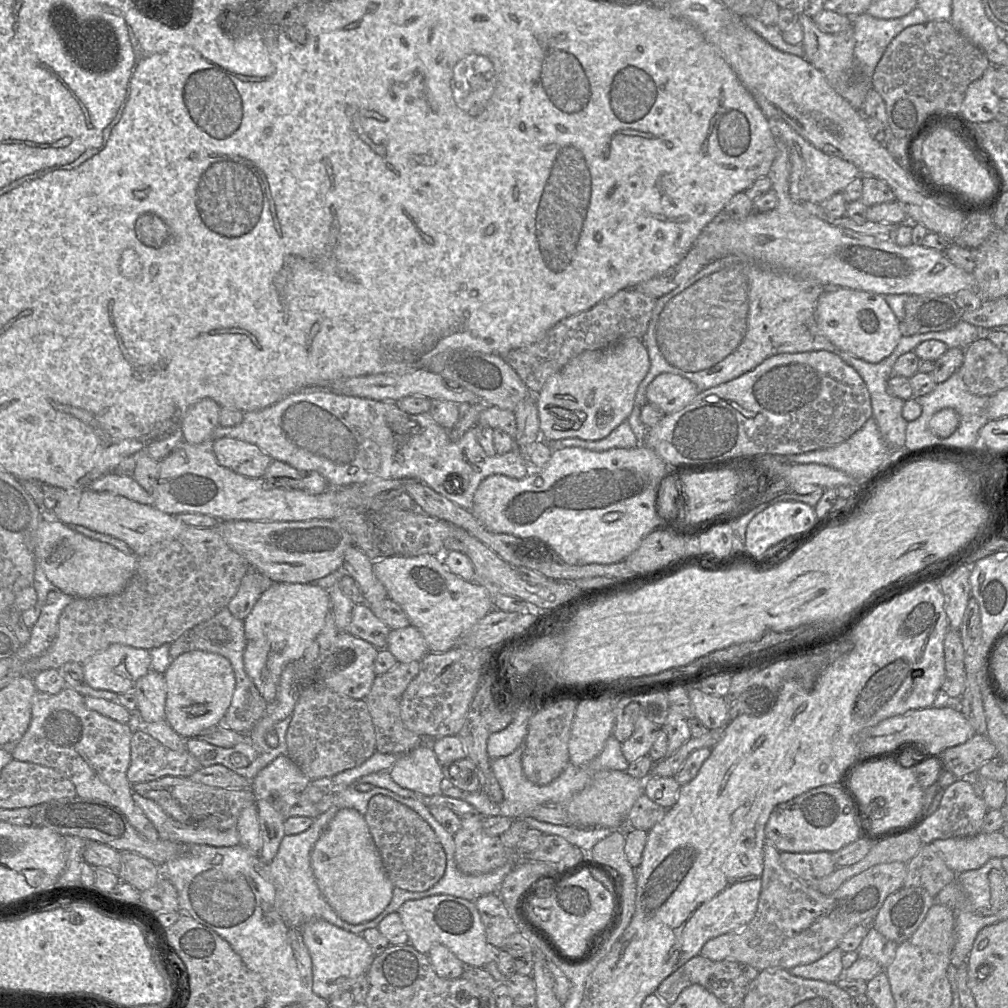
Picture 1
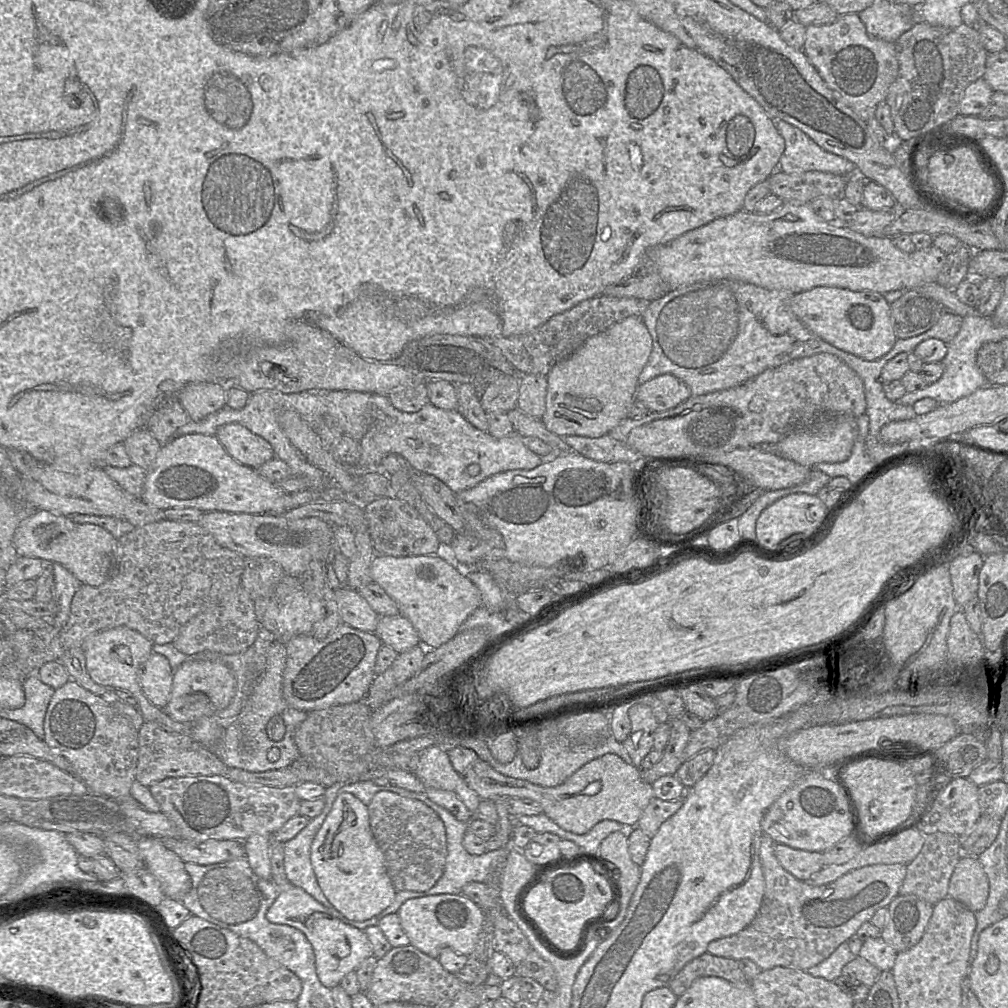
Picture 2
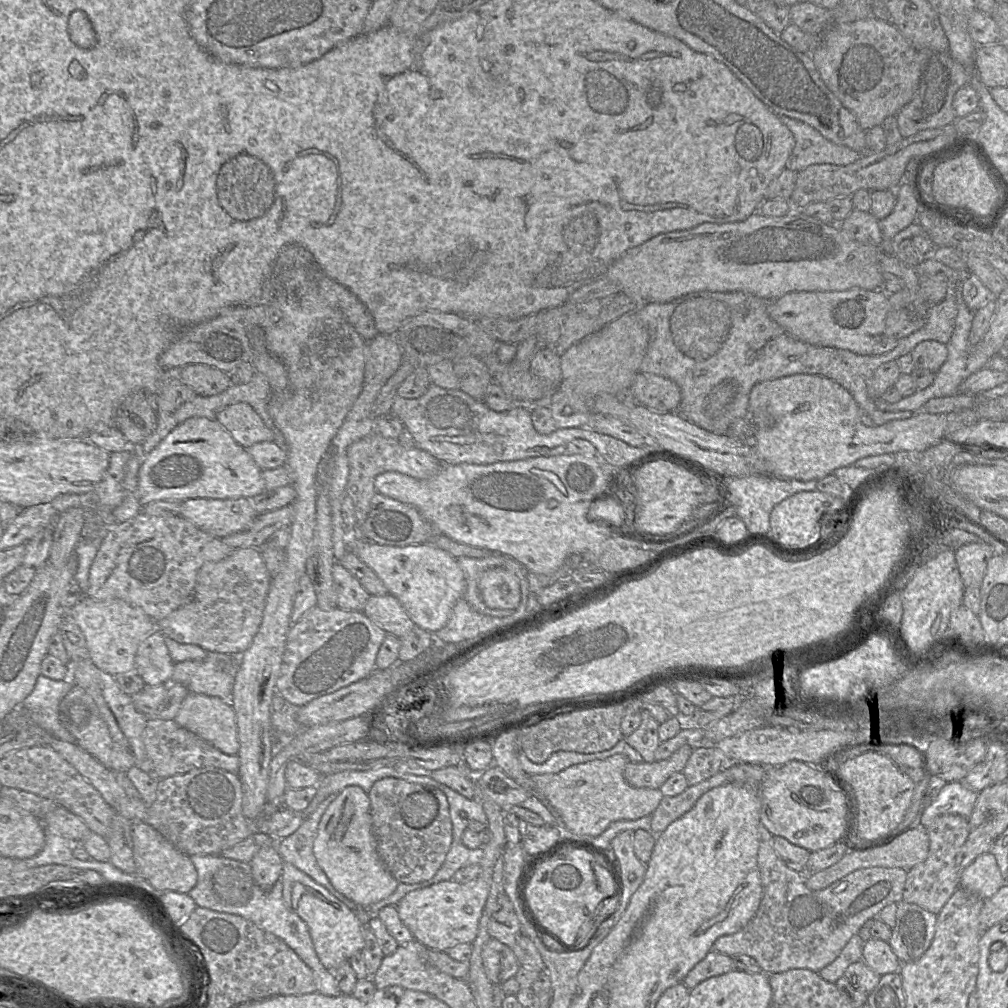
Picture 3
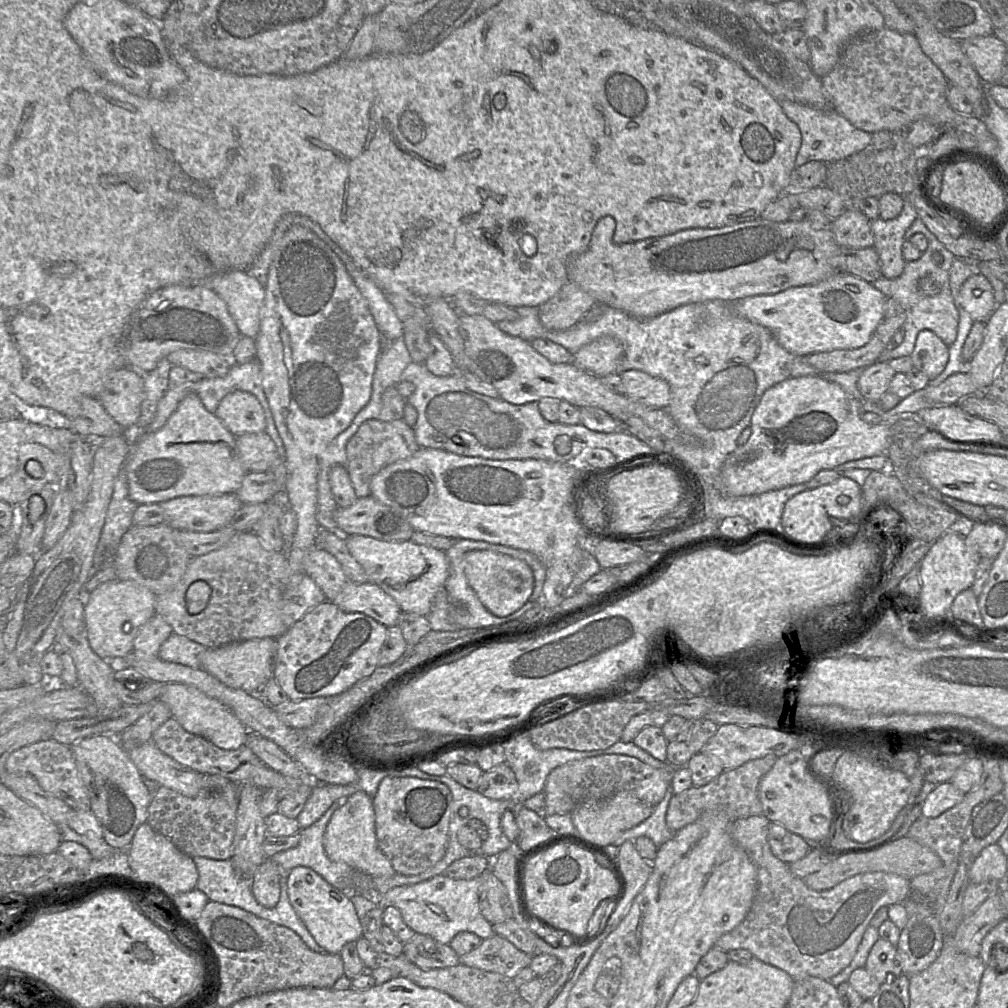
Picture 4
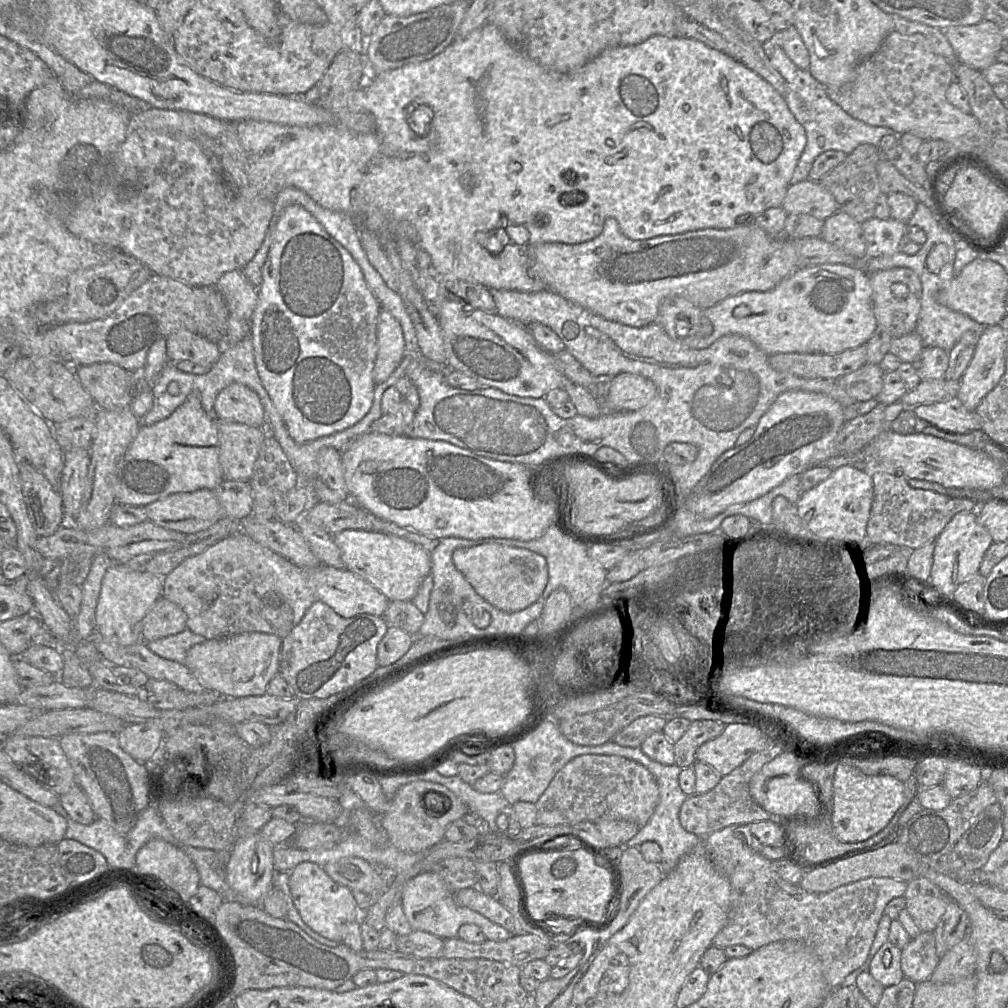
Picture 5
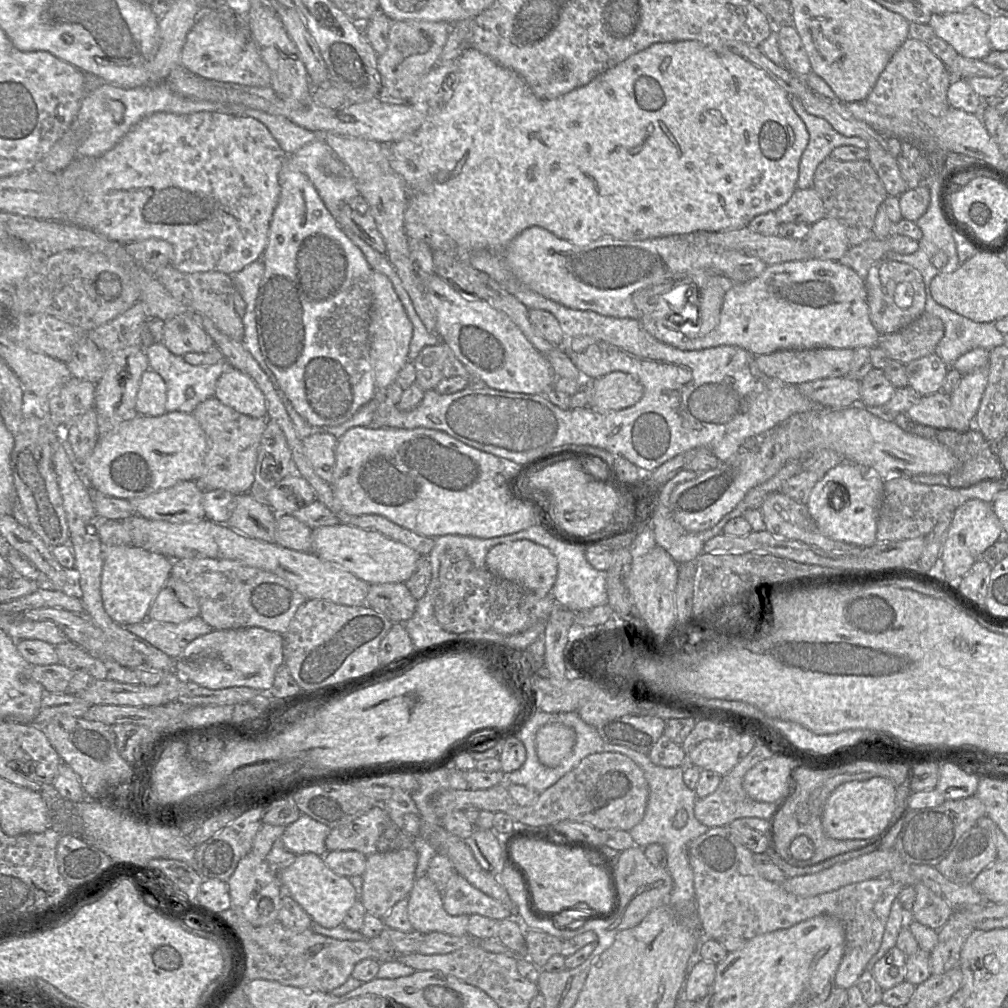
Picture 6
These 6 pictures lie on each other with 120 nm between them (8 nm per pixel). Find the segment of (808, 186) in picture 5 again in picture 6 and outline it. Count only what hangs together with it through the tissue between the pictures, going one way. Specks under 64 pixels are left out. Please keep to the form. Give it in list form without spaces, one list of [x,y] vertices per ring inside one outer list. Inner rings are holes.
[[[813,187],[802,190],[796,188],[790,199],[774,212],[779,224],[812,225],[825,217],[823,203]]]

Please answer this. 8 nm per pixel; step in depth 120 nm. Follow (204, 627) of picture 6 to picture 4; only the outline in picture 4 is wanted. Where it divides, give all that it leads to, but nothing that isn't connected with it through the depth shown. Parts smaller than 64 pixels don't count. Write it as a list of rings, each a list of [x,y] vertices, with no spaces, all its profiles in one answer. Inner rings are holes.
[[[172,633],[161,645],[158,658],[172,663],[178,663],[190,668],[202,668],[200,655],[207,649],[200,643],[185,636]]]

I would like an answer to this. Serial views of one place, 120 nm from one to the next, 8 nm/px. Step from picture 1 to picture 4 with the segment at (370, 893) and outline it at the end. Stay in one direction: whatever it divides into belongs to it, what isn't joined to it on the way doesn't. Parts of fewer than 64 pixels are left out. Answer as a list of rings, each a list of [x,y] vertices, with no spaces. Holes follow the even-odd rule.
[[[363,791],[349,796],[332,814],[324,834],[324,850],[330,860],[346,863],[371,877],[395,874],[390,861],[378,847],[372,798]]]

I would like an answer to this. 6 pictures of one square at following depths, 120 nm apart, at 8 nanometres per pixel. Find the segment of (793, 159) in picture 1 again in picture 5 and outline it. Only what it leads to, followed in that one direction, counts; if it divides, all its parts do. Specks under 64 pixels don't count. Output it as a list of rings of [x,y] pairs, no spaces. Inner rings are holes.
[[[771,38],[764,46],[772,67],[781,74],[788,86],[788,92],[782,96],[806,133],[806,145],[795,167],[791,184],[807,180],[815,158],[823,152],[837,150],[848,155],[861,144],[878,146],[883,136],[895,134],[891,128],[872,126],[847,114],[828,97],[826,87],[820,84],[808,69],[800,69],[788,58],[778,40]]]

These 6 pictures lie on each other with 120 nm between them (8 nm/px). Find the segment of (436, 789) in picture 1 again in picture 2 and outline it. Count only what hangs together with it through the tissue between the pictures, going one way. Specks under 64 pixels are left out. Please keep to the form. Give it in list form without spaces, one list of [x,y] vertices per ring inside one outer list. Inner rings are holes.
[[[430,746],[417,752],[418,765],[414,774],[425,784],[440,790],[455,792],[471,812],[475,812],[481,798],[472,790],[451,764],[447,748]]]

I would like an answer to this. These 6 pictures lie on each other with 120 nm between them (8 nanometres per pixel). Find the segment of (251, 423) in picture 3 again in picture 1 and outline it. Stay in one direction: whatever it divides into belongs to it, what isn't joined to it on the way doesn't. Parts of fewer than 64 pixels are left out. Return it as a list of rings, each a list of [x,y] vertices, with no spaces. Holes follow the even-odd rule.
[[[219,438],[210,445],[219,464],[246,477],[263,477],[272,461],[255,444],[236,438]]]

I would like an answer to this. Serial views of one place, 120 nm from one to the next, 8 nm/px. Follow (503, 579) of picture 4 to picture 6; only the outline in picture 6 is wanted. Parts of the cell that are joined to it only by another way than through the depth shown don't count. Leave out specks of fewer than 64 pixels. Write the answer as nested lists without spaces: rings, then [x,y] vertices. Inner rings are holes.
[[[517,540],[492,547],[486,555],[486,565],[496,575],[514,582],[538,595],[550,595],[556,581],[558,563],[546,547],[530,540]]]

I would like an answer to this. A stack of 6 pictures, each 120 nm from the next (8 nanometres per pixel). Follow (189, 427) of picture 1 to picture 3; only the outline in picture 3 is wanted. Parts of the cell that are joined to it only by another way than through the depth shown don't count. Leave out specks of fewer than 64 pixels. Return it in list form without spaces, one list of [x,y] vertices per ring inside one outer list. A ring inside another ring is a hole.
[[[187,364],[180,368],[178,375],[195,394],[203,396],[216,395],[231,385],[230,374],[207,364]]]

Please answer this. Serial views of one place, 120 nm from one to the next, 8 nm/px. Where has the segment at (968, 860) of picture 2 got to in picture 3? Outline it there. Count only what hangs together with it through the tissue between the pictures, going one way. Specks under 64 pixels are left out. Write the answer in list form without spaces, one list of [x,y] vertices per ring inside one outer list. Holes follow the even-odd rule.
[[[986,852],[965,867],[959,876],[959,885],[983,900],[992,897],[1004,884],[995,856]]]

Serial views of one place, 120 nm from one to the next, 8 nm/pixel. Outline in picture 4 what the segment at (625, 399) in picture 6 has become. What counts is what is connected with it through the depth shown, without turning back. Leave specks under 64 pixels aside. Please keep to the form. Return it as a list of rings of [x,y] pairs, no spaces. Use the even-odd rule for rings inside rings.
[[[640,370],[620,373],[625,387],[625,395],[649,407],[665,409],[670,402],[670,386],[660,378]]]

